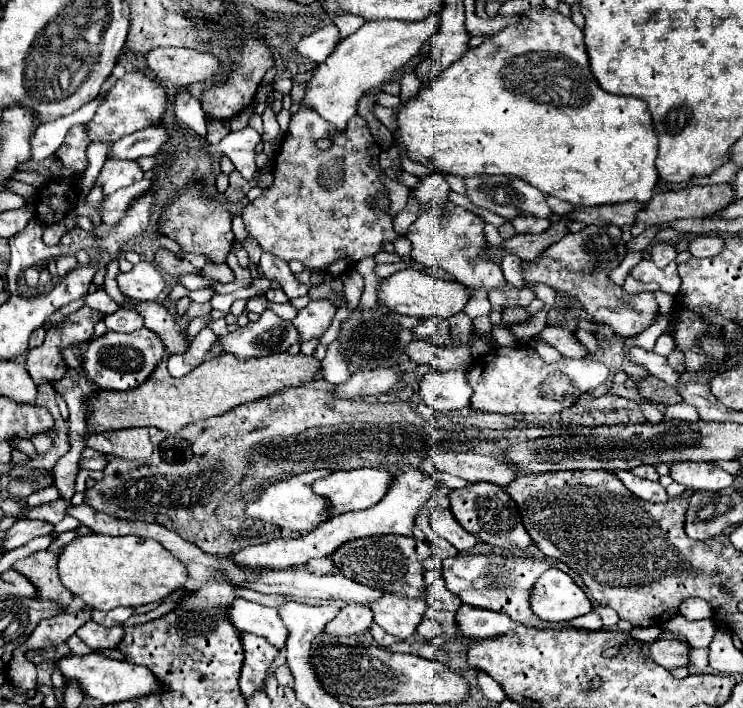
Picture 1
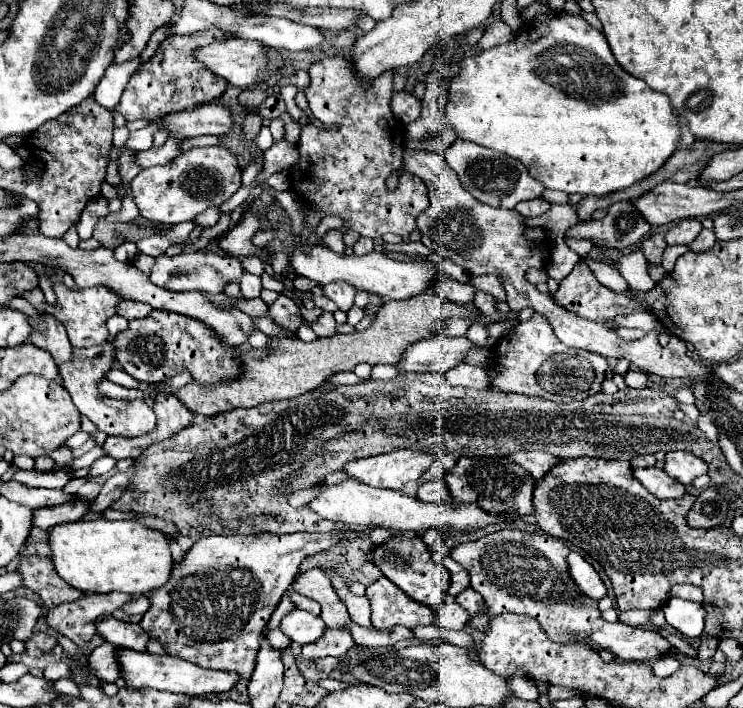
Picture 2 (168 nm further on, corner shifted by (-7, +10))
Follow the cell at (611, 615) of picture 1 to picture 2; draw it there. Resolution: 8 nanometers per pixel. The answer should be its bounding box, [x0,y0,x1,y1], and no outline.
[619,611,651,627]

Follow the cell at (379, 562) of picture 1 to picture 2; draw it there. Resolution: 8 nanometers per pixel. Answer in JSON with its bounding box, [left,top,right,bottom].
[371,535,451,607]

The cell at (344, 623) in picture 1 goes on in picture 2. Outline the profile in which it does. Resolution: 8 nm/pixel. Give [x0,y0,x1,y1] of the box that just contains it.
[299,627,355,659]

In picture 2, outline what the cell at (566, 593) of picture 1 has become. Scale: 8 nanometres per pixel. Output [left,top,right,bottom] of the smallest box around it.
[567,553,607,601]

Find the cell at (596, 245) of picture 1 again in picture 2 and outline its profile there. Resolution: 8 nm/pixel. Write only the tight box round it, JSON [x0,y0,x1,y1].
[565,203,651,249]

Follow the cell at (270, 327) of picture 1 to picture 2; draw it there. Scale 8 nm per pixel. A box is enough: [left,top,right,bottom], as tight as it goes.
[269,295,305,333]

